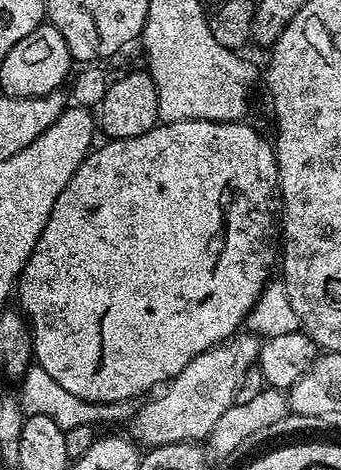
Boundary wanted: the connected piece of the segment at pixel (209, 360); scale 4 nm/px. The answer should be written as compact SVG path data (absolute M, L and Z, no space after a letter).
M243 331L191 360L168 382L163 395L140 406L131 420L132 438L146 448L206 440L221 415L234 404L236 387L245 371L258 362L261 345L256 334Z

